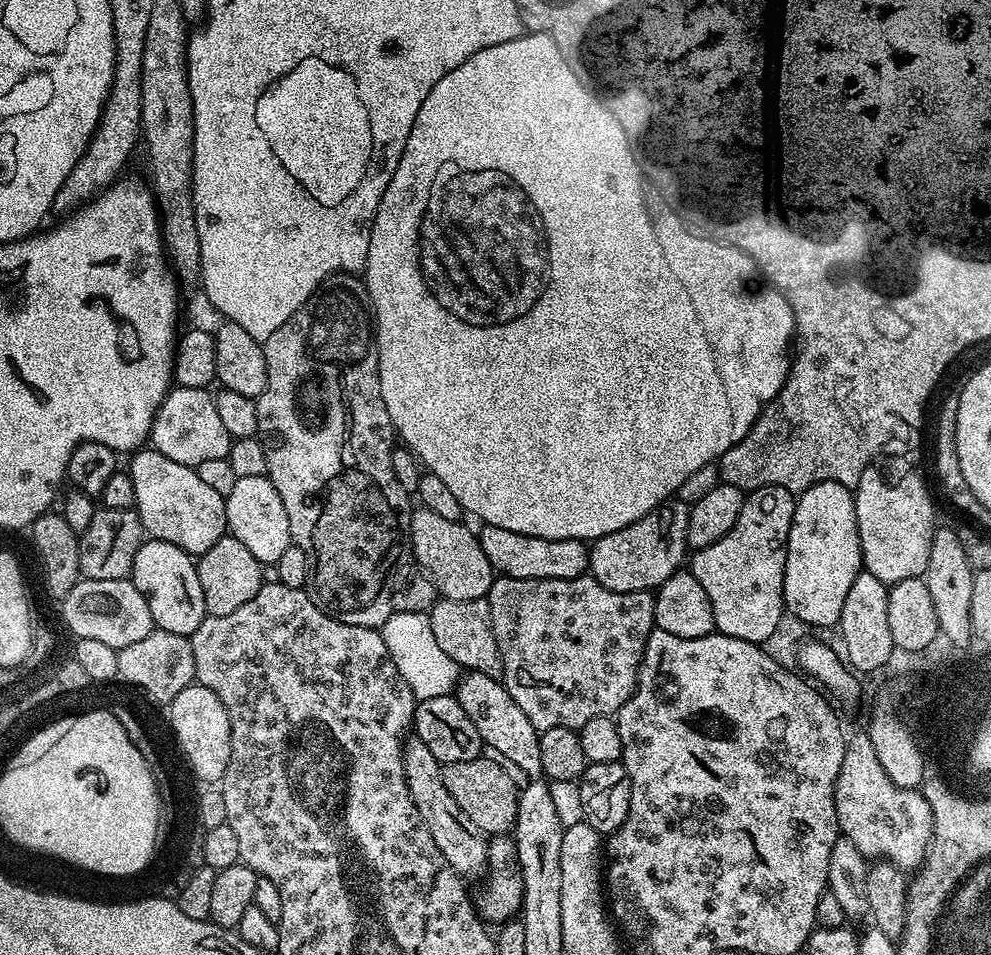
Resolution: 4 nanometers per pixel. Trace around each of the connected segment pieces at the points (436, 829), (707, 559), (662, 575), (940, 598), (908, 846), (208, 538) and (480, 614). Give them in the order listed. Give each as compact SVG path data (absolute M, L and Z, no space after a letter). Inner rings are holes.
M412 734L405 739L402 762L410 798L414 806L418 806L418 814L422 814L422 822L426 822L430 838L434 838L434 846L442 850L442 858L450 862L452 869L461 878L476 875L479 877L488 867L488 840L485 833L480 832L478 826L470 822L470 818L466 818L462 806L458 806L458 802L454 802L454 798L450 795L450 790L446 790L446 782L442 778L442 765L438 762L438 758L430 754L426 742L422 742Z
M762 486L747 493L744 497L742 514L738 514L738 522L714 546L697 548L690 556L690 570L698 582L702 582L702 590L706 590L710 598L710 606L714 610L716 632L721 636L742 638L751 644L763 645L780 628L780 619L786 616L784 606L784 567L788 553L788 535L794 518L797 497L787 492L782 486Z
M669 498L650 514L591 541L588 549L588 572L606 590L619 592L652 592L670 578L670 574L681 571L686 553L689 551L686 530L688 529L689 505ZM685 552L685 556L684 556Z
M937 527L930 542L928 569L922 578L928 584L930 598L934 598L934 612L938 614L938 626L955 646L961 646L968 639L971 641L974 636L970 618L970 594L974 590L973 575L972 563L966 558L966 550L958 538L956 528Z
M860 734L853 740L851 737L847 741L842 758L842 770L838 770L834 802L842 836L849 839L862 855L875 858L877 861L888 861L903 870L916 870L923 864L924 855L928 853L928 843L932 840L930 802L926 802L923 791L915 788L903 789L890 780L878 762L878 755L866 734Z
M145 446L131 453L126 471L134 482L134 498L136 499L135 511L140 516L140 521L145 533L153 540L170 542L170 546L178 546L183 552L193 558L199 558L214 546L228 532L228 519L226 518L226 497L218 494L209 484L202 482L197 469L188 468L182 462L174 462L166 458L166 454L156 451L151 446Z
M437 599L432 611L428 613L430 630L434 630L434 639L438 647L461 669L470 672L485 672L487 676L499 677L504 671L498 642L494 638L494 626L490 618L490 606L487 599L482 600L445 600Z

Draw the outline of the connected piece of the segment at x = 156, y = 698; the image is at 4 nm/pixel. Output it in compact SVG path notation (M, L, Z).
M153 630L138 642L121 648L118 651L118 677L136 688L141 688L156 704L167 706L171 704L186 686L196 680L194 670L194 650L192 641L187 636L170 634Z

